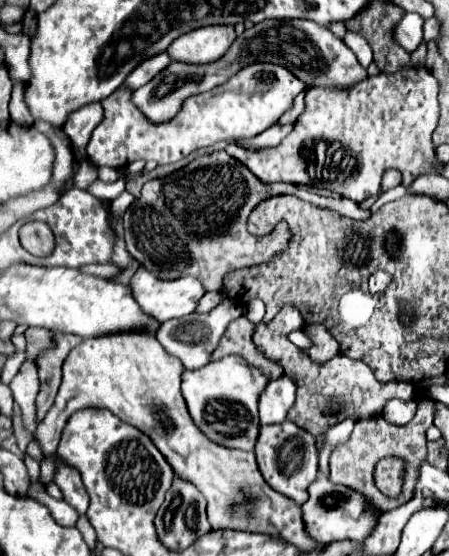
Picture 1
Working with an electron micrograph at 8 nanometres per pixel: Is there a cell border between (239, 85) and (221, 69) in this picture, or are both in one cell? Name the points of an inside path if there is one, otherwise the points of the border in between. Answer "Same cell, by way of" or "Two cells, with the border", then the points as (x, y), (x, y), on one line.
Two cells, with the border (225, 83), (229, 82), (239, 71), (242, 71), (242, 68), (254, 65), (255, 63), (267, 62), (286, 67), (307, 85)

